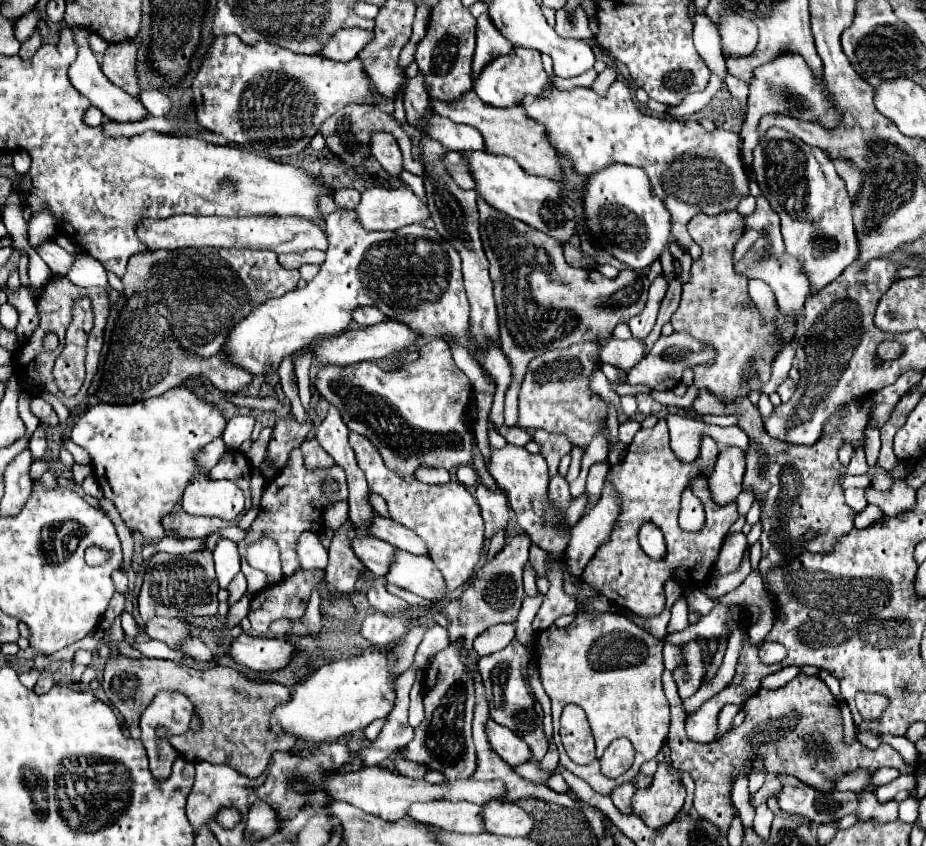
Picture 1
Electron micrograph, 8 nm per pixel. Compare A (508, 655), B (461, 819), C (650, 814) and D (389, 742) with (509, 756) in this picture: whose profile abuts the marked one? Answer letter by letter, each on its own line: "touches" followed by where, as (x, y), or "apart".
A: touches (514, 733)
B: apart
C: apart
D: apart

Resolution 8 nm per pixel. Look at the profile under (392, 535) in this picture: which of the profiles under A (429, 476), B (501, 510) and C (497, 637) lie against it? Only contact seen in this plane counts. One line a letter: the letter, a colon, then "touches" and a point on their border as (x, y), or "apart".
A: apart
B: apart
C: apart

